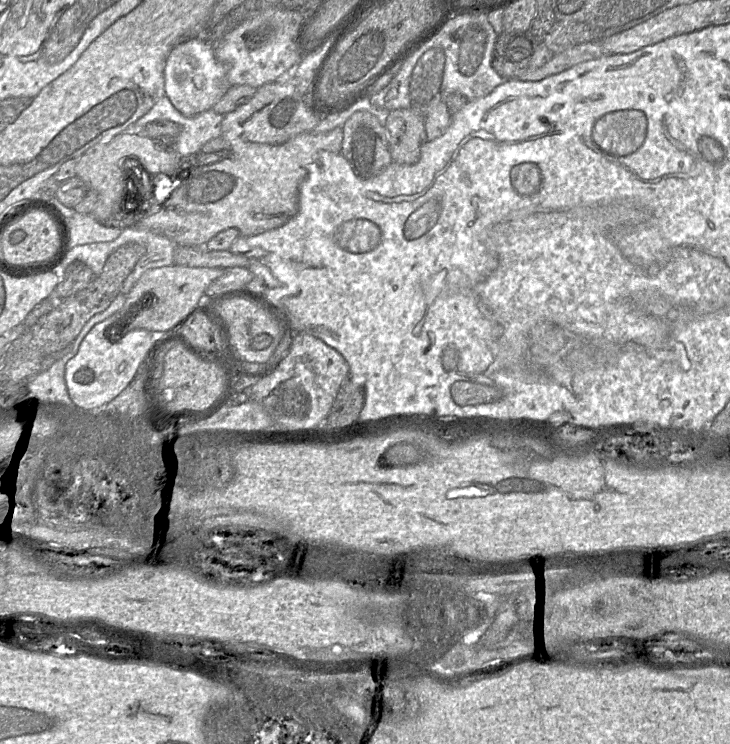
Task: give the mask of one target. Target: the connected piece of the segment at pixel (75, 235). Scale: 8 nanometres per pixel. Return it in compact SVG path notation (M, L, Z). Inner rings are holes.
M57 200L55 203L62 209L66 219L70 232L70 248L77 245L113 241L122 232L123 227L105 225L92 215L81 214L74 208L65 207Z

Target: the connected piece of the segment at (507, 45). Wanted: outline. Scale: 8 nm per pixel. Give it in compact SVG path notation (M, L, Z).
M503 31L495 43L493 68L504 80L516 77L529 67L539 42L542 41L533 37L529 31Z

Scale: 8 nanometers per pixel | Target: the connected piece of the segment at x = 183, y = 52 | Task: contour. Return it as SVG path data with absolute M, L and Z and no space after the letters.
M190 38L177 44L166 59L165 96L185 116L212 109L229 88L227 67L216 58L212 46L206 38Z

